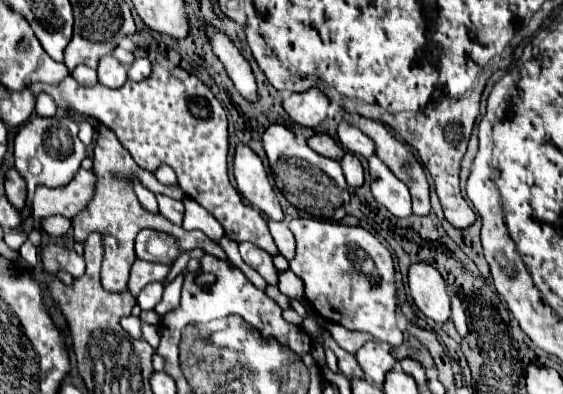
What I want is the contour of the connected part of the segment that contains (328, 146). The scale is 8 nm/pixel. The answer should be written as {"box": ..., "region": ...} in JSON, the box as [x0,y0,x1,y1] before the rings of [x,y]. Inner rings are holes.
{"box":[307,134,345,160],"region":[[[313,134],[309,140],[307,140],[309,148],[313,148],[317,154],[323,154],[327,158],[333,158],[333,160],[341,160],[345,150],[329,136],[329,134]]]}

